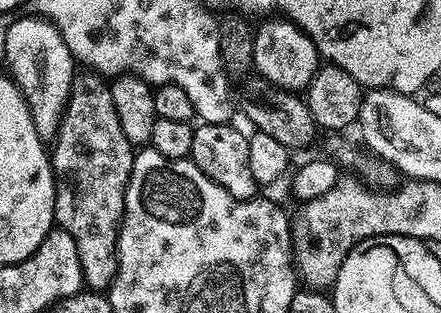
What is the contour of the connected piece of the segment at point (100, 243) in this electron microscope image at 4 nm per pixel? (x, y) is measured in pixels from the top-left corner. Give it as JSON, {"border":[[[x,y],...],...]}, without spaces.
{"border":[[[92,71],[81,72],[70,84],[69,98],[51,145],[55,183],[53,219],[75,239],[84,284],[105,291],[117,274],[117,230],[125,210],[125,188],[135,147],[123,135],[123,127],[119,127],[119,115],[115,115],[106,78]]]}

